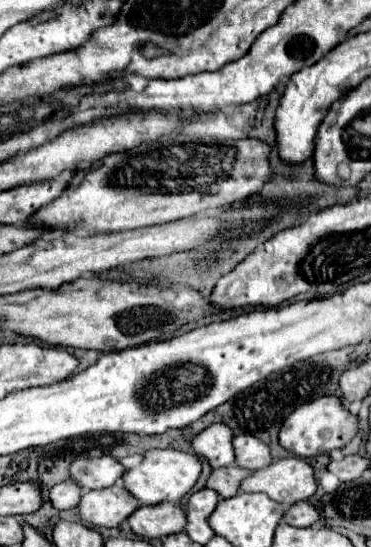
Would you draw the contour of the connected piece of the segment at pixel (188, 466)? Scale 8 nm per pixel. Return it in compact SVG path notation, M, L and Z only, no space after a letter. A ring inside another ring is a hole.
M147 450L143 462L125 472L123 486L133 492L141 506L145 504L161 504L161 502L179 502L197 482L201 474L201 462L195 454L179 452L179 450Z

